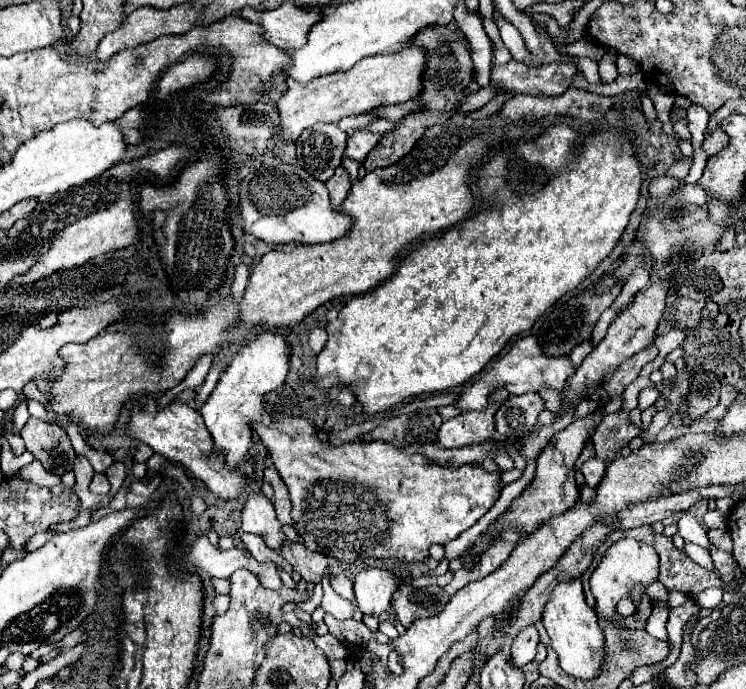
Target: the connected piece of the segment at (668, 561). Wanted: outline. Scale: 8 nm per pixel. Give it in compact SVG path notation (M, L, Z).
M638 526L638 528L632 528L632 530L626 530L626 532L622 532L622 530L616 530L616 532L612 532L610 534L610 538L598 548L598 552L596 552L596 556L594 556L594 560L592 560L592 564L590 565L590 570L582 576L582 584L584 589L584 595L587 604L590 604L592 608L596 606L596 600L594 600L594 596L592 596L590 590L590 576L596 568L596 564L600 564L600 558L604 556L604 552L614 544L614 542L618 542L618 540L622 540L622 538L634 538L634 540L640 540L640 542L644 542L644 544L648 544L648 546L652 546L652 548L656 548L656 552L658 552L658 556L660 556L660 576L658 576L658 580L670 590L670 588L674 588L674 590L680 590L680 592L686 592L686 594L690 594L690 596L696 596L698 592L702 592L702 590L706 590L706 588L712 588L712 586L722 586L722 580L714 574L714 572L708 572L708 570L704 570L704 568L700 568L696 562L692 562L688 556L684 556L682 552L678 552L676 548L674 548L674 544L672 544L672 540L670 538L666 538L666 536L662 536L662 534L654 534L652 532L652 528L650 526Z

